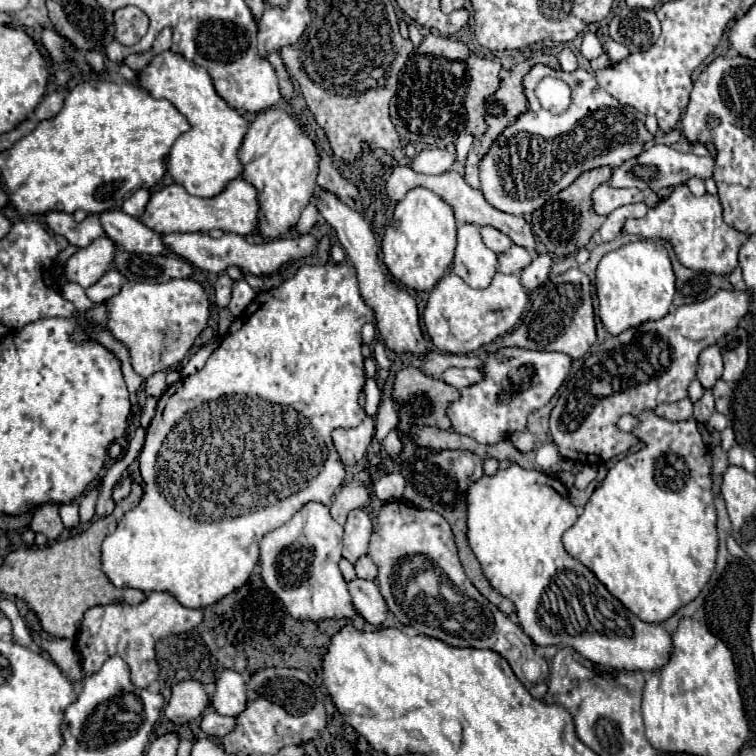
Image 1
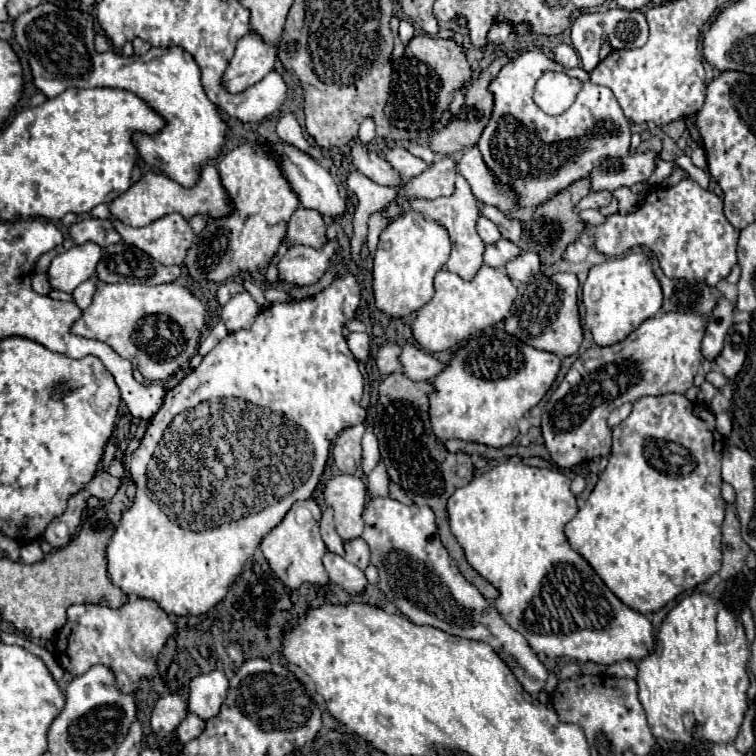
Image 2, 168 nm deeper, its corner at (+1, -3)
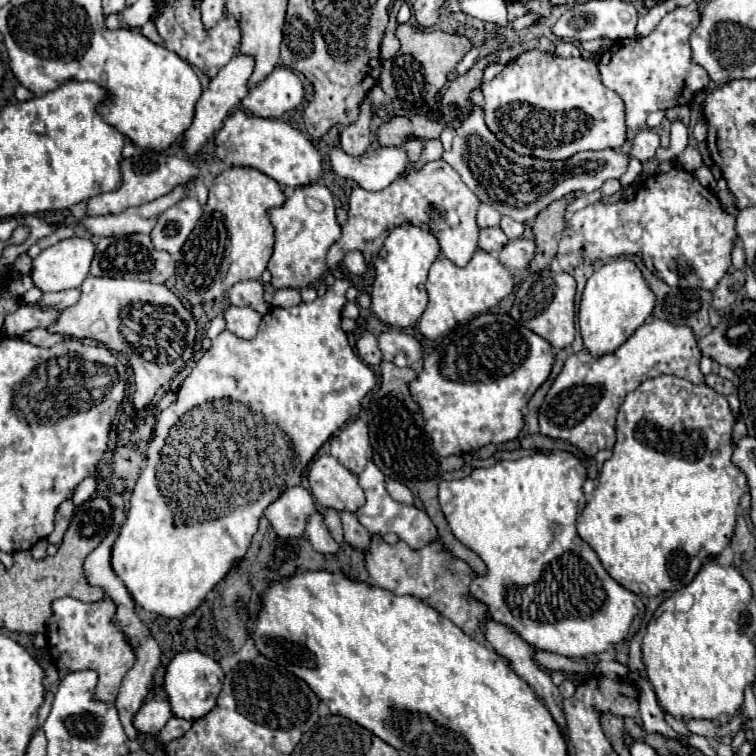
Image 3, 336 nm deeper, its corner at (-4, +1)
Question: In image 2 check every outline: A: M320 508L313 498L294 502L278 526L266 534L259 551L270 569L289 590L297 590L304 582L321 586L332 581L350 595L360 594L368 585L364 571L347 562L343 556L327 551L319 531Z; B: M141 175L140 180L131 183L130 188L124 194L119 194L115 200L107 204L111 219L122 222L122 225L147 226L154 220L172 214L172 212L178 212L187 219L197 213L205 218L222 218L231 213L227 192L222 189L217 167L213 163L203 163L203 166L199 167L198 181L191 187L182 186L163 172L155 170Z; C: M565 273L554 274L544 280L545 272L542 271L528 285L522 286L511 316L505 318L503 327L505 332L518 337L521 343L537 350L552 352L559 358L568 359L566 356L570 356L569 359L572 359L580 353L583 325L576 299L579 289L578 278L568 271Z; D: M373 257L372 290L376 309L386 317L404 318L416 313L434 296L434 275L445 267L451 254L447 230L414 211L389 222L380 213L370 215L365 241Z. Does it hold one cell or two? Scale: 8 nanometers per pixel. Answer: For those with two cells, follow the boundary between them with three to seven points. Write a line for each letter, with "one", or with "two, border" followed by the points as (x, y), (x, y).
A: two, border (327, 551), (321, 559), (322, 567), (329, 580)
B: one
C: one
D: two, border (389, 223), (379, 233), (373, 257)

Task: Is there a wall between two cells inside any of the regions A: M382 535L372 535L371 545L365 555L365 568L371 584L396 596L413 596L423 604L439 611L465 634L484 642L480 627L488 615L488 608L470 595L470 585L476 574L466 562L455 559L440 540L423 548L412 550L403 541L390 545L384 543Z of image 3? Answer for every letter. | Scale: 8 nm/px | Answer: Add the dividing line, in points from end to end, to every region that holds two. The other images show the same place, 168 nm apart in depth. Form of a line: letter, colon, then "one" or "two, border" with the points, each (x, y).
A: one

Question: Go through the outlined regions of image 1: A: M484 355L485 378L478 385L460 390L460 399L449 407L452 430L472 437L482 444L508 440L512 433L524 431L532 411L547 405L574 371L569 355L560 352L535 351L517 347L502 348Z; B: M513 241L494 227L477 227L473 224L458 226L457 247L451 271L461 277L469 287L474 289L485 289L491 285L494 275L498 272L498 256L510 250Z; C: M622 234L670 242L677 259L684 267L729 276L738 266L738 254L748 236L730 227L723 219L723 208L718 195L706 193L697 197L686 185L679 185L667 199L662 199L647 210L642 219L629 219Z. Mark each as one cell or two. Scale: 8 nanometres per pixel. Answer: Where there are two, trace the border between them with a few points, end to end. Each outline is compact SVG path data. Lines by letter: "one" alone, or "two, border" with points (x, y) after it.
A: one
B: two, border (480, 228), (481, 240), (498, 255)
C: one

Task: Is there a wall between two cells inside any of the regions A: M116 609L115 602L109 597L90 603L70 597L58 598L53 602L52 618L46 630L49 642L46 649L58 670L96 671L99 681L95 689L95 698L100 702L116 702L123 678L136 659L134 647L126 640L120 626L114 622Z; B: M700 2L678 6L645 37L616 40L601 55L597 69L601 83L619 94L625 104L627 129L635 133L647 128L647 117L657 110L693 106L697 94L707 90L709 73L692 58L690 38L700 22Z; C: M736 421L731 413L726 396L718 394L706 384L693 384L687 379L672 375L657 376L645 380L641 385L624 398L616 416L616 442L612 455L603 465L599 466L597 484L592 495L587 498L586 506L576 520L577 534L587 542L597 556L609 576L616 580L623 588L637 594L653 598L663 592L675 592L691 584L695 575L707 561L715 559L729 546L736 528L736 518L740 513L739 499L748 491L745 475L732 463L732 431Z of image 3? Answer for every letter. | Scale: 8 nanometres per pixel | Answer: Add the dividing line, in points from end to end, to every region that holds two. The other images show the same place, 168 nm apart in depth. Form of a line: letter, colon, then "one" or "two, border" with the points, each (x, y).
A: one
B: one
C: one

